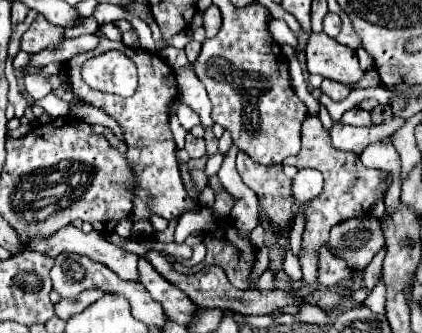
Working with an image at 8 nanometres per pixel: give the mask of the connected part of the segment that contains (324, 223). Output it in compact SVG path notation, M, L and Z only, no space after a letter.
M306 115L302 123L302 149L298 155L284 159L284 165L296 165L296 167L314 167L324 175L324 191L310 201L306 207L306 229L302 235L302 251L300 251L300 267L304 273L304 281L312 285L316 281L316 253L322 245L328 245L328 231L332 225L352 219L352 217L364 217L370 213L372 205L380 199L384 199L384 193L392 185L392 175L380 169L368 169L362 165L360 157L356 153L344 153L334 149L330 143L330 133L322 125L318 115Z

